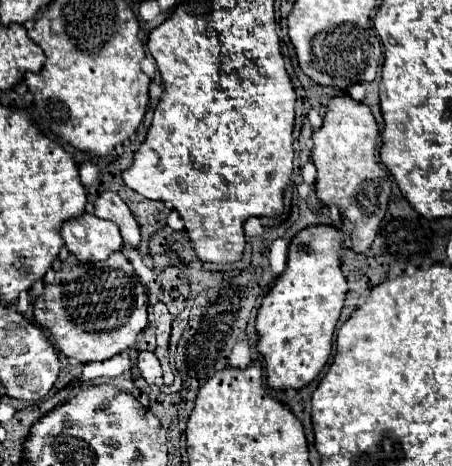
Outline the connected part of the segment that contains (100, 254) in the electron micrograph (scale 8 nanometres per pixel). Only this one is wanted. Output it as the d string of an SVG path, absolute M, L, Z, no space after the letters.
M88 212L64 222L62 240L68 252L74 254L82 264L106 260L110 254L122 250L118 226Z

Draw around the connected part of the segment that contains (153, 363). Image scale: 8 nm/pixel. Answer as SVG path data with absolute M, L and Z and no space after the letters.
M140 352L138 354L138 368L140 368L142 378L148 384L160 384L162 382L162 368L160 368L160 362L158 362L154 352Z

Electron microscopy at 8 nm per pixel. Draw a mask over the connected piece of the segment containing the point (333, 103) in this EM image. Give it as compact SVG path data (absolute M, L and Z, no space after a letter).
M348 94L334 96L328 104L324 124L312 136L312 160L318 170L316 192L322 204L336 204L344 220L352 222L352 248L356 252L368 250L372 244L378 222L386 214L394 178L382 166L378 158L380 148L380 126L370 110L370 106L352 100Z

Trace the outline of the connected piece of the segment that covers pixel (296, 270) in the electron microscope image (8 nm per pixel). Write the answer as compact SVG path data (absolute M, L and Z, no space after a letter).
M328 224L304 228L290 242L286 270L276 278L272 290L264 296L262 306L258 308L258 318L256 318L256 330L260 336L258 352L266 360L266 376L268 376L266 382L270 388L288 390L288 388L306 386L320 374L320 370L326 366L332 354L334 330L336 330L336 324L344 306L344 298L348 292L348 284L342 274L342 262L340 262L342 242L344 242L344 232Z

